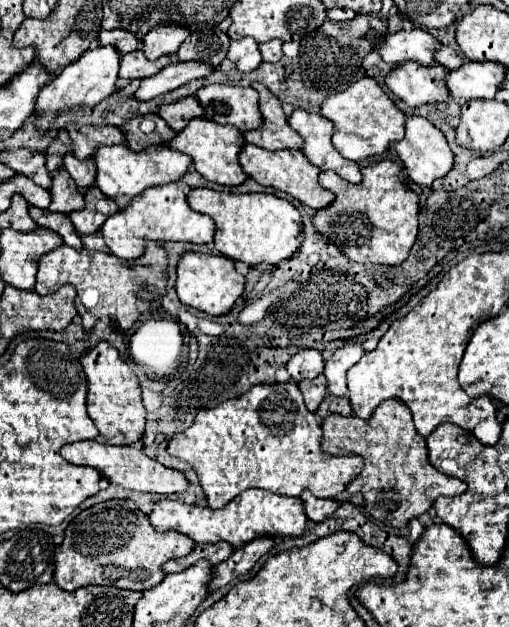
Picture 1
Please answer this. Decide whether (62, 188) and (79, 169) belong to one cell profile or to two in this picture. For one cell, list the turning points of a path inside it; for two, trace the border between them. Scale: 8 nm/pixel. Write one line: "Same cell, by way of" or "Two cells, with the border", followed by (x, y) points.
Two cells, with the border (62, 167), (65, 167), (65, 170), (69, 172), (70, 177), (73, 178), (73, 180), (75, 181), (75, 184), (77, 184), (77, 186), (82, 190)

